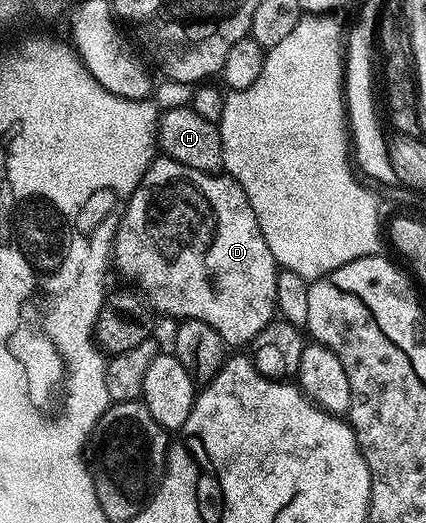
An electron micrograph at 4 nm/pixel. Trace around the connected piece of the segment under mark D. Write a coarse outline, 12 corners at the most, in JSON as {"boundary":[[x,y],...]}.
{"boundary":[[159,156],[112,261],[249,346],[279,266],[229,175]]}

